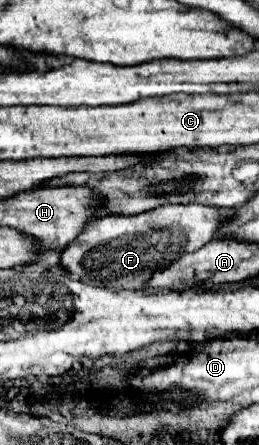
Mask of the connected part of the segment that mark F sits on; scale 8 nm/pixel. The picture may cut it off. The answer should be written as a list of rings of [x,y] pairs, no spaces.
[[[203,204],[163,206],[135,216],[97,216],[85,224],[77,240],[61,252],[61,268],[87,284],[105,286],[109,290],[139,288],[157,268],[165,268],[183,254],[207,244],[223,222],[225,214]]]

